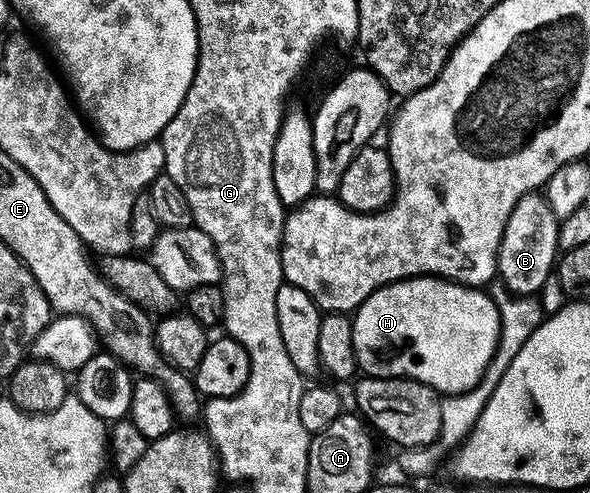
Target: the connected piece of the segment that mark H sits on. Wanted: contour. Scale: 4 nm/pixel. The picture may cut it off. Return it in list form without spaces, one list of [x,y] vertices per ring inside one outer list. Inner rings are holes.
[[[410,278],[407,282],[393,282],[382,290],[377,290],[365,304],[353,315],[354,323],[354,347],[358,357],[359,371],[368,378],[411,378],[413,382],[419,382],[430,386],[443,396],[463,394],[480,384],[484,372],[488,372],[488,364],[498,351],[498,345],[502,339],[502,312],[497,301],[486,295],[487,291],[473,286],[462,286],[458,282],[448,282],[445,278]]]

